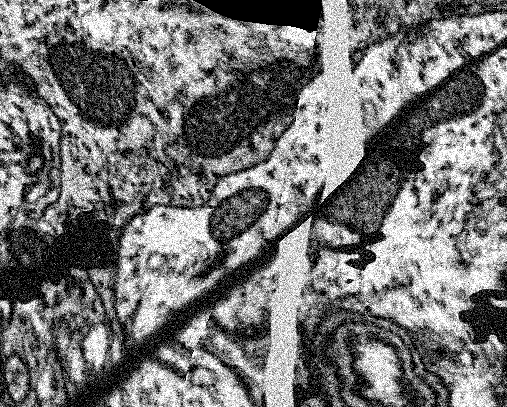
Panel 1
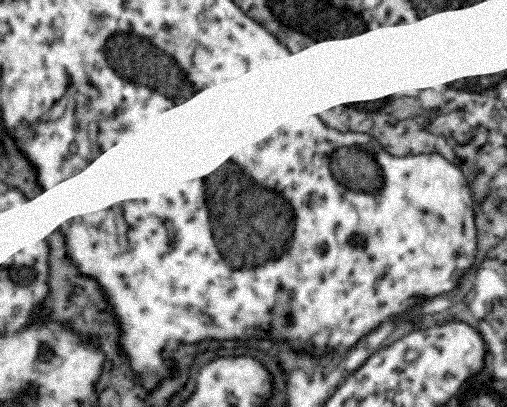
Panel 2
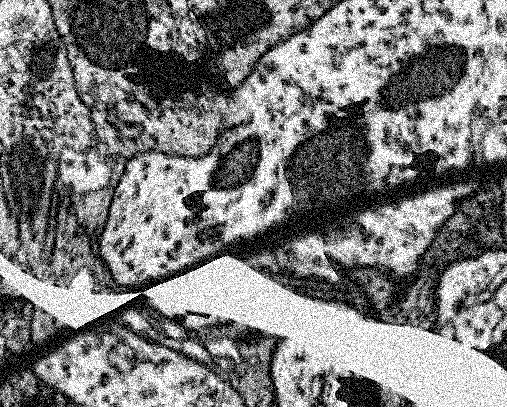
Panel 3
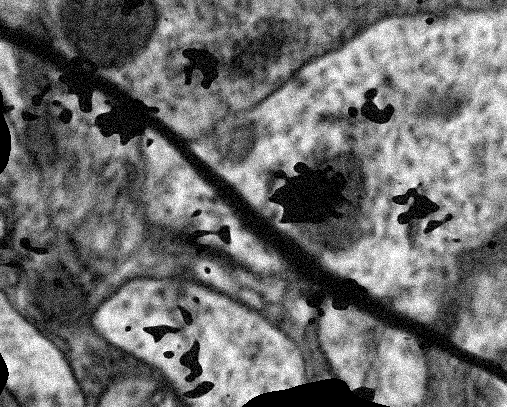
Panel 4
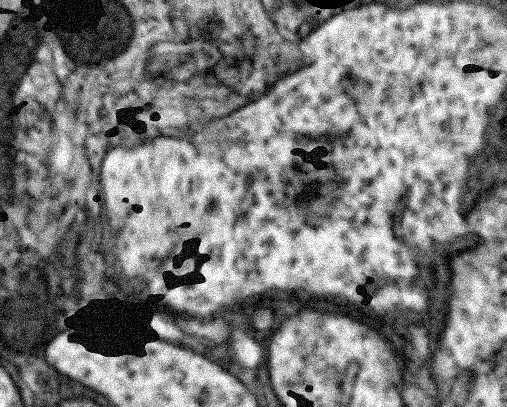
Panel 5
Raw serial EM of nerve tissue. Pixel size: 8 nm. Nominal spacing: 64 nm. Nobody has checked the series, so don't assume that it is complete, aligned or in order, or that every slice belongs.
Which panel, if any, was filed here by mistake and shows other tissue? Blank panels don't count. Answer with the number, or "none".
none

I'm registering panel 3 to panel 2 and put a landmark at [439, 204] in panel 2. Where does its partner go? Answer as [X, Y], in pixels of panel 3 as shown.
[141, 194]

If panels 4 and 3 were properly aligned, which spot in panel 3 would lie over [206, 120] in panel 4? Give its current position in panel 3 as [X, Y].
[212, 139]

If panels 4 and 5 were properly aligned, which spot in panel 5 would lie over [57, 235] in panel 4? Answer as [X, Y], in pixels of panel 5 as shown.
[29, 268]

